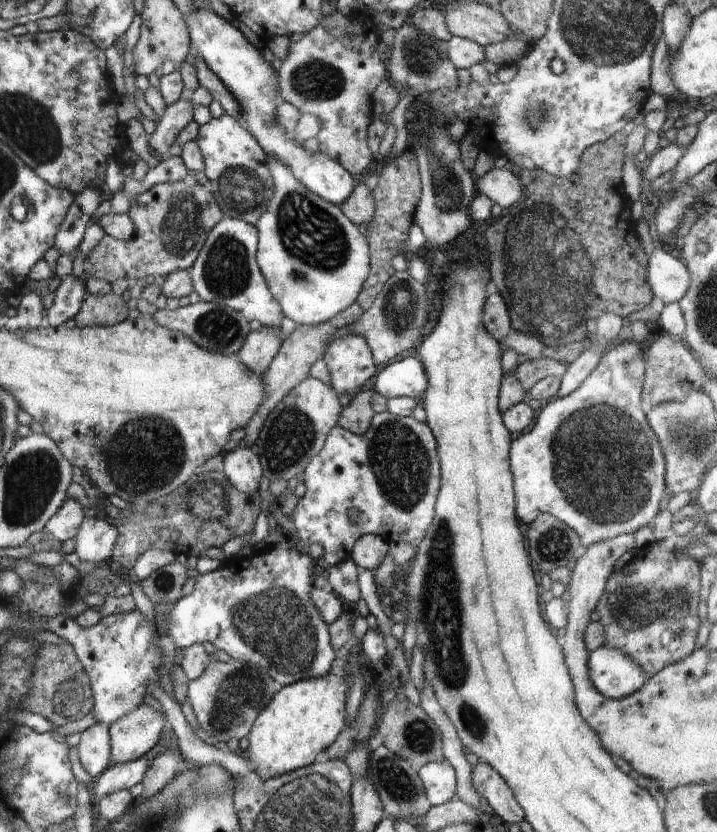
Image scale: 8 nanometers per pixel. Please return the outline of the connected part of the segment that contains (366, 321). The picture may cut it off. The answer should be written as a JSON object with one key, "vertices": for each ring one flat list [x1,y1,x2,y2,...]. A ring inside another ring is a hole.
{"vertices":[[407,270,395,271,376,296,372,307,368,308,363,316,360,316,355,323,349,325,336,337,348,333,362,336,366,340,378,368,382,368,390,358,394,358,406,350,412,350,416,346,418,338,422,338,422,326,426,324,426,318,428,318,426,306,428,306,426,288,414,280]]}

